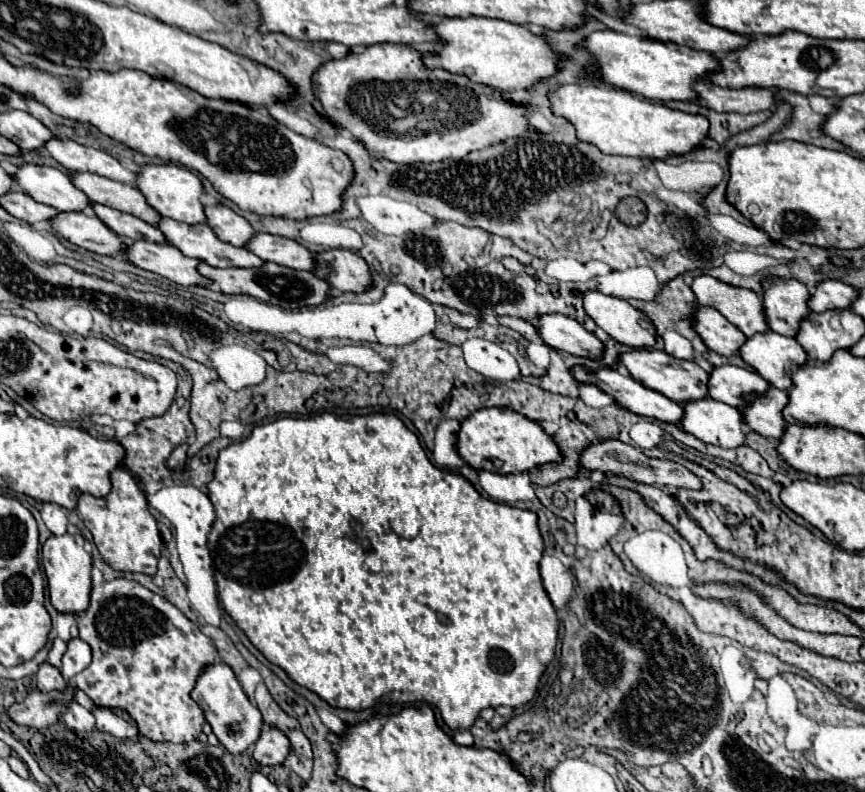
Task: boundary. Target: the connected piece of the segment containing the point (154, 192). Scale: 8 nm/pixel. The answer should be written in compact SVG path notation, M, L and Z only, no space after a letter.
M148 163L136 173L136 187L148 199L148 205L152 209L156 209L162 217L170 217L174 221L182 221L182 223L188 223L188 225L206 221L204 211L202 211L202 203L200 203L202 183L192 171L188 171L184 167Z

